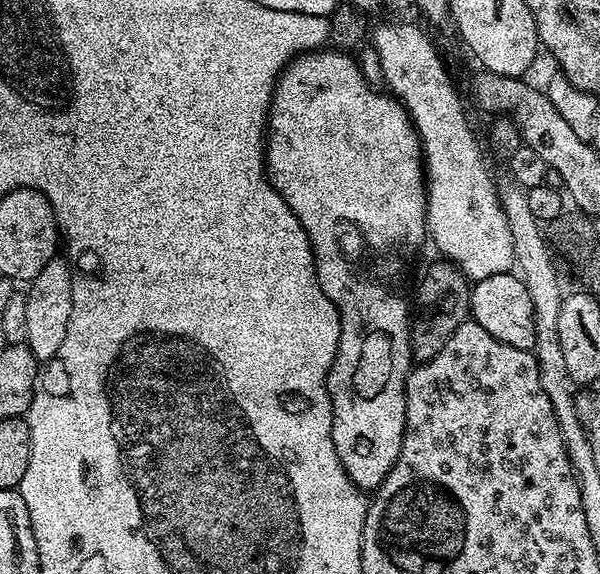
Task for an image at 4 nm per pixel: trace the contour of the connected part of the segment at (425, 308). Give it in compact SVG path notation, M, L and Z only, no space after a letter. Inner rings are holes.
M439 260L423 274L419 282L419 295L413 298L411 320L411 356L416 363L428 362L445 348L461 323L468 321L471 312L471 287L466 275L454 262Z

